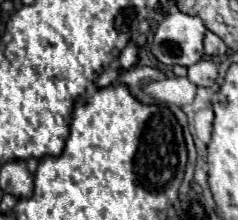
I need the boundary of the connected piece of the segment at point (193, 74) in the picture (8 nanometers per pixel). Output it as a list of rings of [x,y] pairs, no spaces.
[[[202,58],[200,62],[188,68],[188,80],[196,86],[214,86],[218,78],[218,66],[210,58]]]

